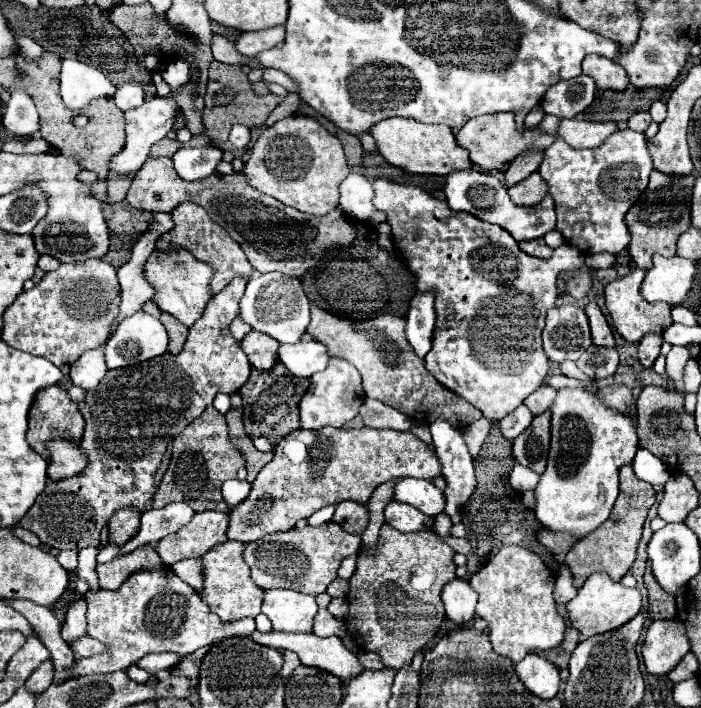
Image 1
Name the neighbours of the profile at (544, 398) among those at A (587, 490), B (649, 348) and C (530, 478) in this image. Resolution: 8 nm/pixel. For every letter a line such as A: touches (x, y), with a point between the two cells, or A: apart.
A: touches (554, 400)
B: apart
C: apart

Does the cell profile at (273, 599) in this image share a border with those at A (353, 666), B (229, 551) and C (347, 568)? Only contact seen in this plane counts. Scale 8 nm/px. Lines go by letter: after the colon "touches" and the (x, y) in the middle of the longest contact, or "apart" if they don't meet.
A: touches (291, 632)
B: touches (262, 600)
C: apart

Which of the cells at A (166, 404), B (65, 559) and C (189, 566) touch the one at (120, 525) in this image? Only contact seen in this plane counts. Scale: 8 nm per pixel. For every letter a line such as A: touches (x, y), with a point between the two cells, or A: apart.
A: touches (124, 508)
B: apart
C: apart

